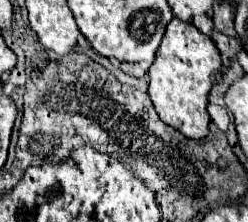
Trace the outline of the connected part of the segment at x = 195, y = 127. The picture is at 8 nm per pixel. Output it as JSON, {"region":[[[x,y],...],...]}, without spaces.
{"region":[[[177,17],[167,25],[161,47],[157,49],[155,63],[149,69],[149,97],[163,123],[175,127],[189,139],[203,139],[209,133],[207,97],[213,87],[211,75],[221,71],[221,57],[215,43],[203,35],[195,25]]]}

